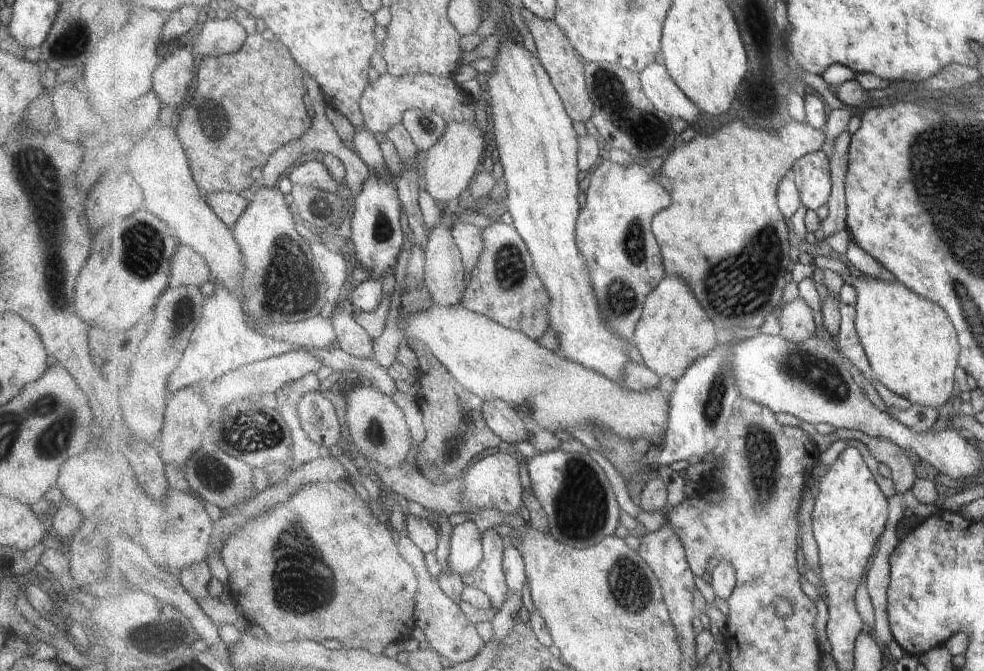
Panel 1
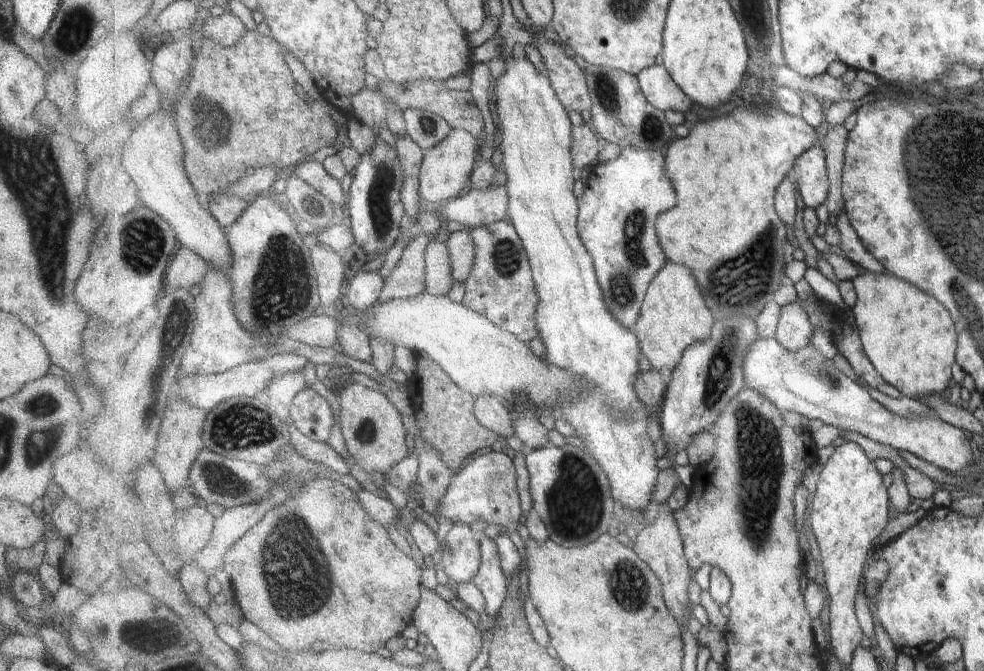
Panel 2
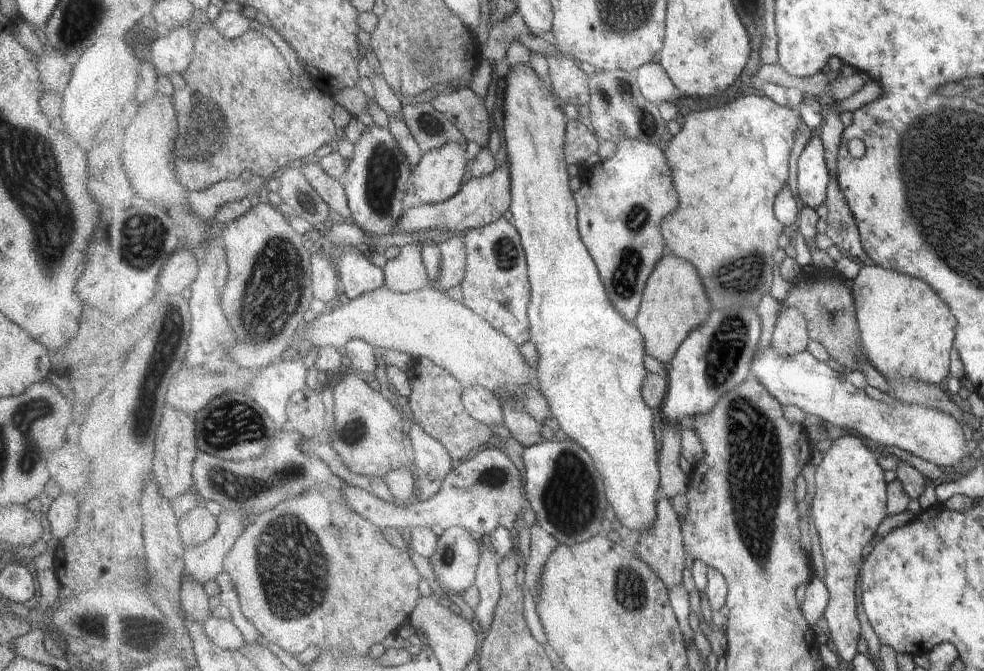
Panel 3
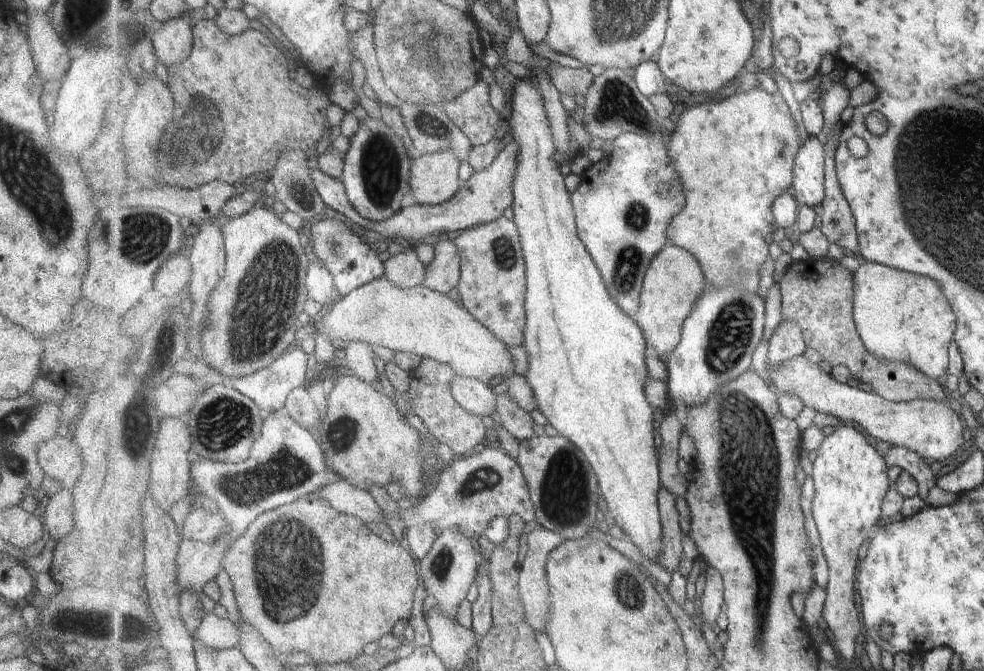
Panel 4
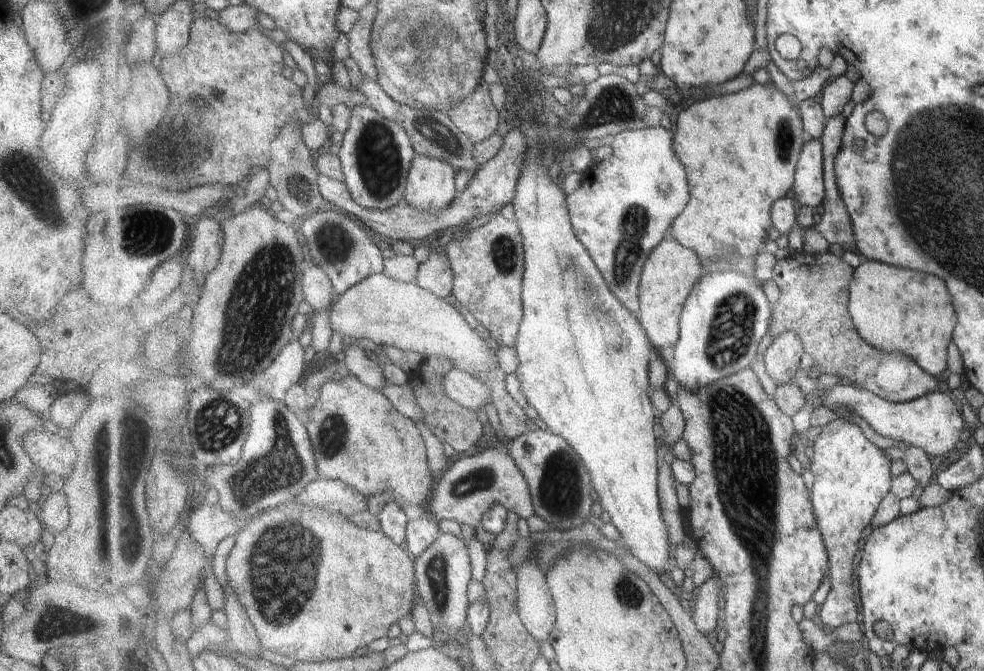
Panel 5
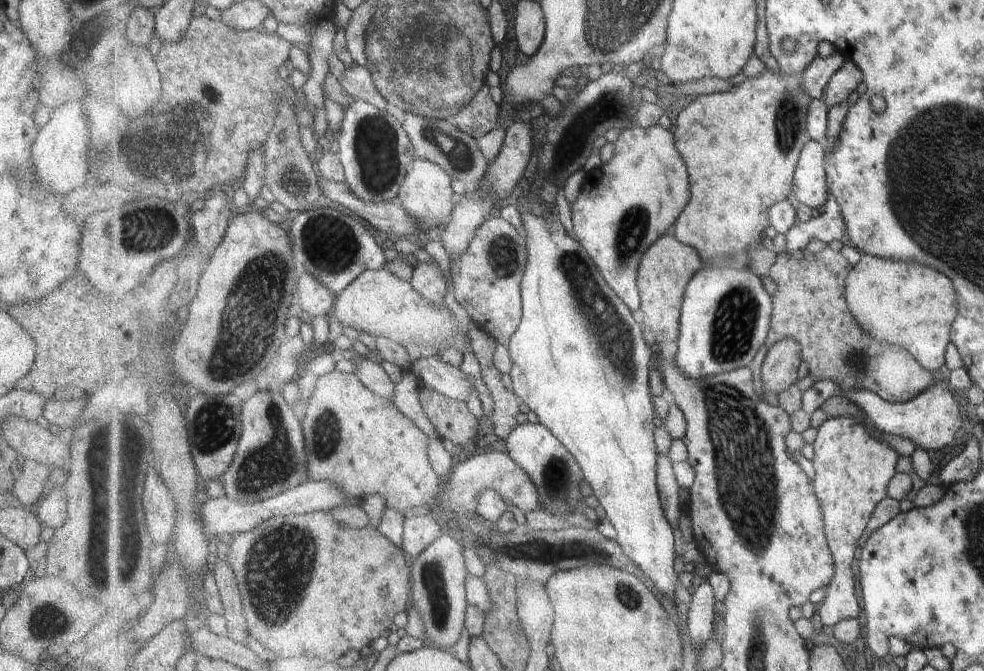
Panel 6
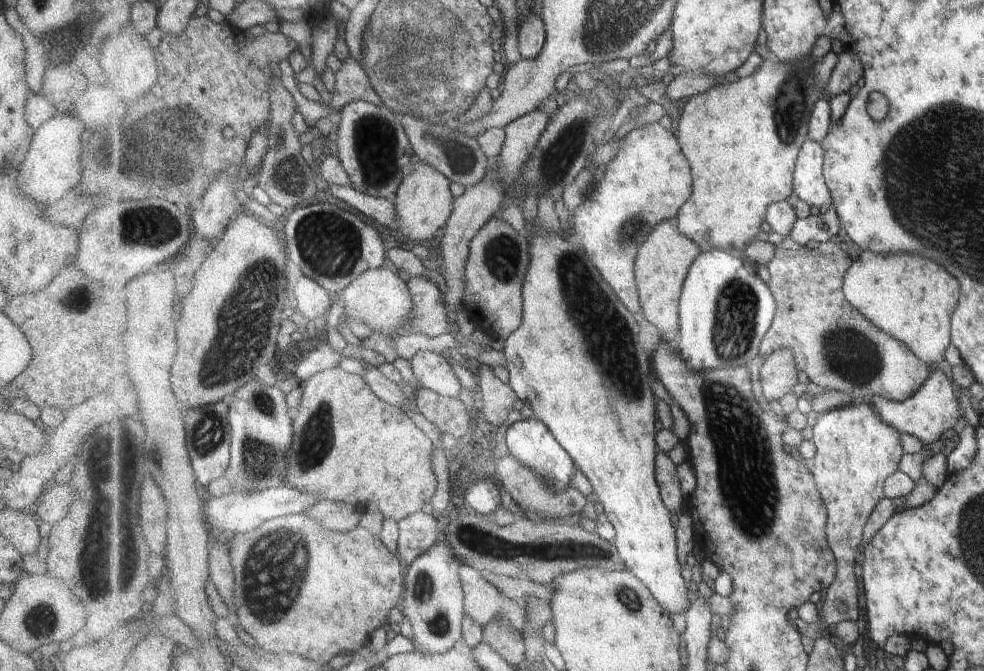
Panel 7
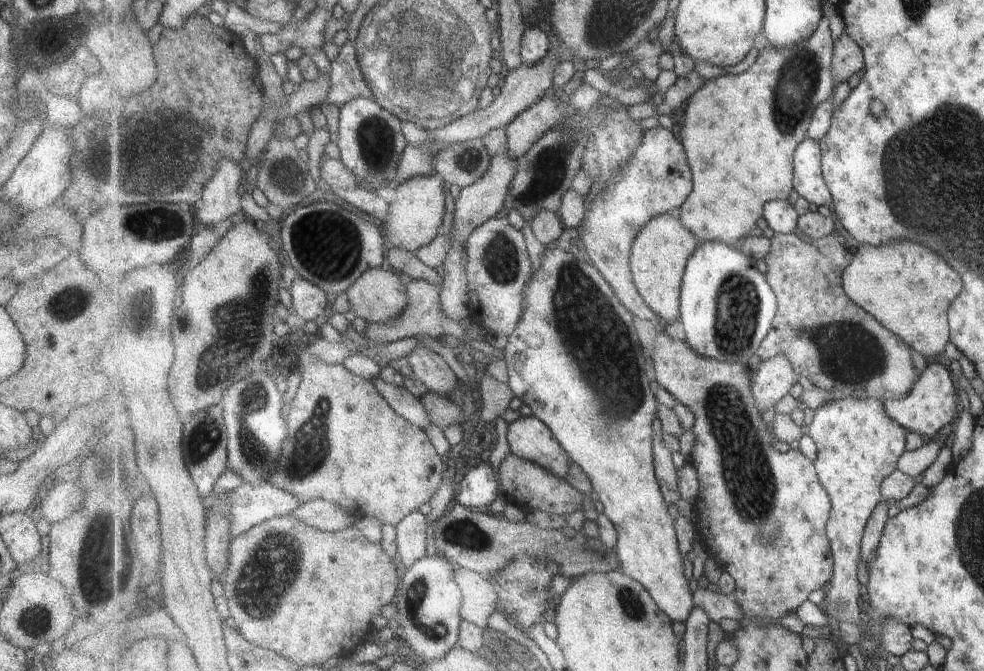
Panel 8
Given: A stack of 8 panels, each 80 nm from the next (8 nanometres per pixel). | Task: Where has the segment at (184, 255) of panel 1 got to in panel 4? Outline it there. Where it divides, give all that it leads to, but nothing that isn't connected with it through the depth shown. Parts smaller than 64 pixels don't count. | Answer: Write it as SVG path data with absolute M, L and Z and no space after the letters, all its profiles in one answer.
M177 254L161 268L161 274L157 274L155 286L165 296L177 296L189 286L191 276L193 276L193 269L189 258L183 254Z

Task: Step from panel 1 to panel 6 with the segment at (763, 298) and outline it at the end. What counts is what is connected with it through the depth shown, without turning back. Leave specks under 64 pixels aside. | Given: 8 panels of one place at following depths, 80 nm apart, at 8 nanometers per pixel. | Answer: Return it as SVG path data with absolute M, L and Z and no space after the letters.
M768 69L760 76L745 79L739 86L726 93L717 93L712 95L701 95L694 101L691 101L676 118L677 148L681 150L681 156L687 162L690 179L692 182L692 200L688 202L679 220L673 226L672 232L682 243L692 246L698 250L705 267L737 267L738 264L750 265L750 250L761 244L761 236L765 236L765 228L771 225L770 209L773 205L784 199L793 196L792 190L797 167L800 165L800 154L804 146L812 138L808 135L808 108L812 98L801 90L800 76L792 77L783 72L773 74Z

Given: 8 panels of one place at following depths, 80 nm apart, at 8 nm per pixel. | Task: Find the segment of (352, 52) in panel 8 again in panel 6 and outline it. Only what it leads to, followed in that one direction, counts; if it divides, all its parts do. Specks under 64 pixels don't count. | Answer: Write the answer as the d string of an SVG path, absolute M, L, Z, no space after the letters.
M354 64L354 68L346 69L343 78L339 80L355 100L368 102L379 110L389 112L391 102L381 94L372 74L365 67Z

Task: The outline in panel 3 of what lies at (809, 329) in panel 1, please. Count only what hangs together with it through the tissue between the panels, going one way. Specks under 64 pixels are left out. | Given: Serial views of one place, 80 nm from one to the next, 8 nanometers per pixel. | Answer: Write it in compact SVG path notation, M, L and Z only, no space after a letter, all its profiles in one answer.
M783 306L770 346L781 356L796 356L807 350L809 342L807 322L803 320L801 312Z

